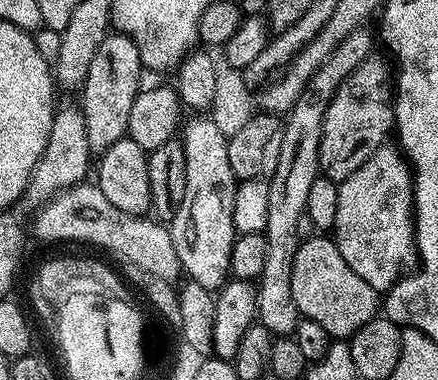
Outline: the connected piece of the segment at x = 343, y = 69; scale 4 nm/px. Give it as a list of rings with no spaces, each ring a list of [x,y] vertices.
[[[363,27],[352,31],[348,39],[344,39],[332,51],[332,55],[324,61],[320,71],[312,75],[306,89],[296,99],[296,103],[285,114],[280,139],[280,159],[276,163],[276,171],[268,178],[268,223],[266,224],[264,251],[264,271],[256,278],[256,296],[258,299],[257,324],[268,327],[271,335],[290,335],[298,326],[300,314],[296,307],[296,299],[292,299],[292,259],[296,259],[296,251],[300,238],[296,231],[296,219],[306,216],[308,190],[320,176],[318,156],[320,155],[320,135],[324,123],[324,111],[328,111],[328,103],[332,95],[371,56],[370,49],[376,45],[376,37]]]

